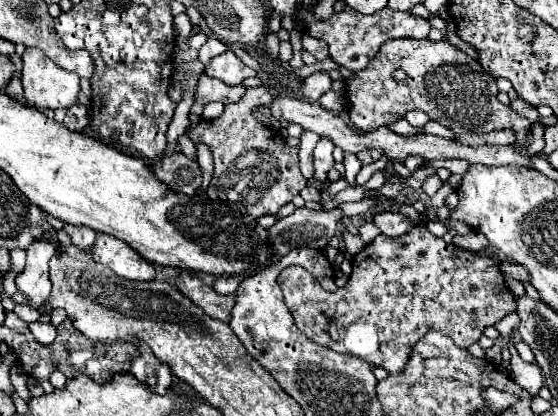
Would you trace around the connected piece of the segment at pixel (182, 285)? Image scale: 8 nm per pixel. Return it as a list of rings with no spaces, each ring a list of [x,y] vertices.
[[[180,271],[176,285],[194,305],[202,307],[206,311],[206,315],[210,315],[212,319],[218,319],[222,323],[230,323],[236,295],[218,295],[212,287],[204,285],[190,271]]]

